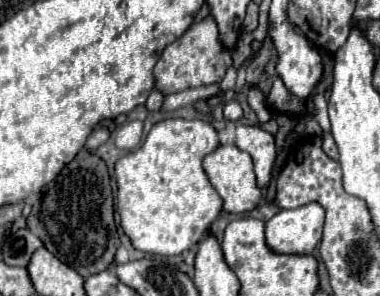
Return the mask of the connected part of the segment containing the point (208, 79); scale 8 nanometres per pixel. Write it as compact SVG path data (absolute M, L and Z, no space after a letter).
M206 16L204 20L192 24L176 42L164 48L160 60L154 66L156 88L162 90L164 94L174 94L186 88L216 84L222 82L230 66L232 66L232 50L226 48L224 42L220 40L220 32L214 16Z

